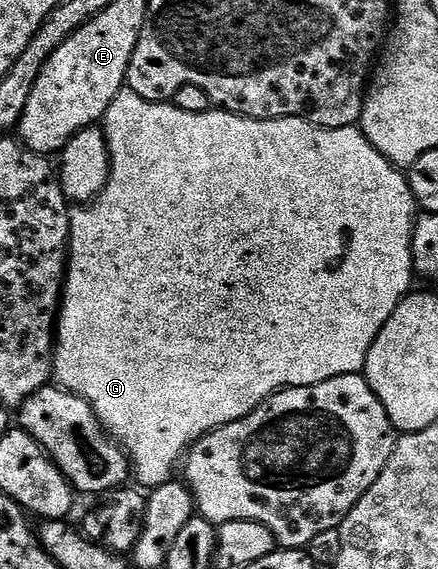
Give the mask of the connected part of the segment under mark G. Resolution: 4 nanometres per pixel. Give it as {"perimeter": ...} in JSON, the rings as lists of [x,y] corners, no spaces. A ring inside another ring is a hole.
{"perimeter":[[[127,88],[120,91],[120,95],[110,104],[110,108],[104,113],[102,123],[104,139],[108,142],[108,179],[98,197],[93,198],[87,204],[80,204],[71,211],[70,228],[68,229],[68,268],[64,275],[64,292],[60,303],[60,313],[56,323],[54,335],[54,378],[63,389],[76,394],[82,400],[92,405],[92,411],[96,413],[98,420],[103,424],[109,438],[116,439],[124,447],[131,473],[134,478],[141,482],[144,488],[161,486],[173,481],[176,465],[181,465],[182,459],[196,445],[199,438],[205,438],[231,422],[240,422],[254,408],[258,408],[271,394],[278,390],[289,390],[295,386],[313,386],[322,384],[334,376],[343,374],[361,373],[366,364],[366,356],[386,320],[398,308],[398,304],[413,289],[412,278],[412,228],[418,217],[416,198],[407,177],[397,167],[393,166],[387,158],[382,157],[377,150],[366,140],[364,131],[356,126],[347,126],[337,130],[321,130],[319,126],[312,126],[301,118],[243,118],[240,114],[230,114],[219,108],[209,108],[206,112],[195,114],[194,112],[182,112],[171,104],[153,104],[147,102],[142,96],[138,96]]]}

